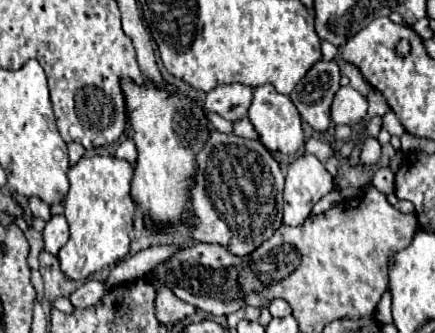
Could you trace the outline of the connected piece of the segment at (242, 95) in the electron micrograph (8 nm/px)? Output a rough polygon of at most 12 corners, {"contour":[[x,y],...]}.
{"contour":[[216,87],[206,109],[230,123],[248,117],[254,87]]}

